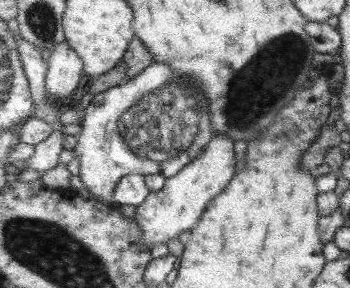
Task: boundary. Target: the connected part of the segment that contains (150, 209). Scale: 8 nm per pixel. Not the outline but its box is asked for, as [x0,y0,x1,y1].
[135,134,234,250]

